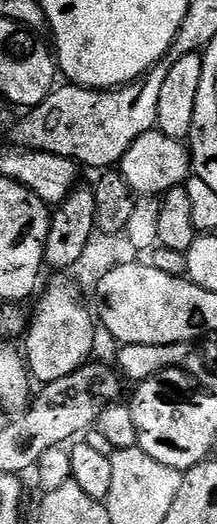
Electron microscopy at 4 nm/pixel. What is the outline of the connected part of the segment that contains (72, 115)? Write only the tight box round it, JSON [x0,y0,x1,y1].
[20,60,168,171]

